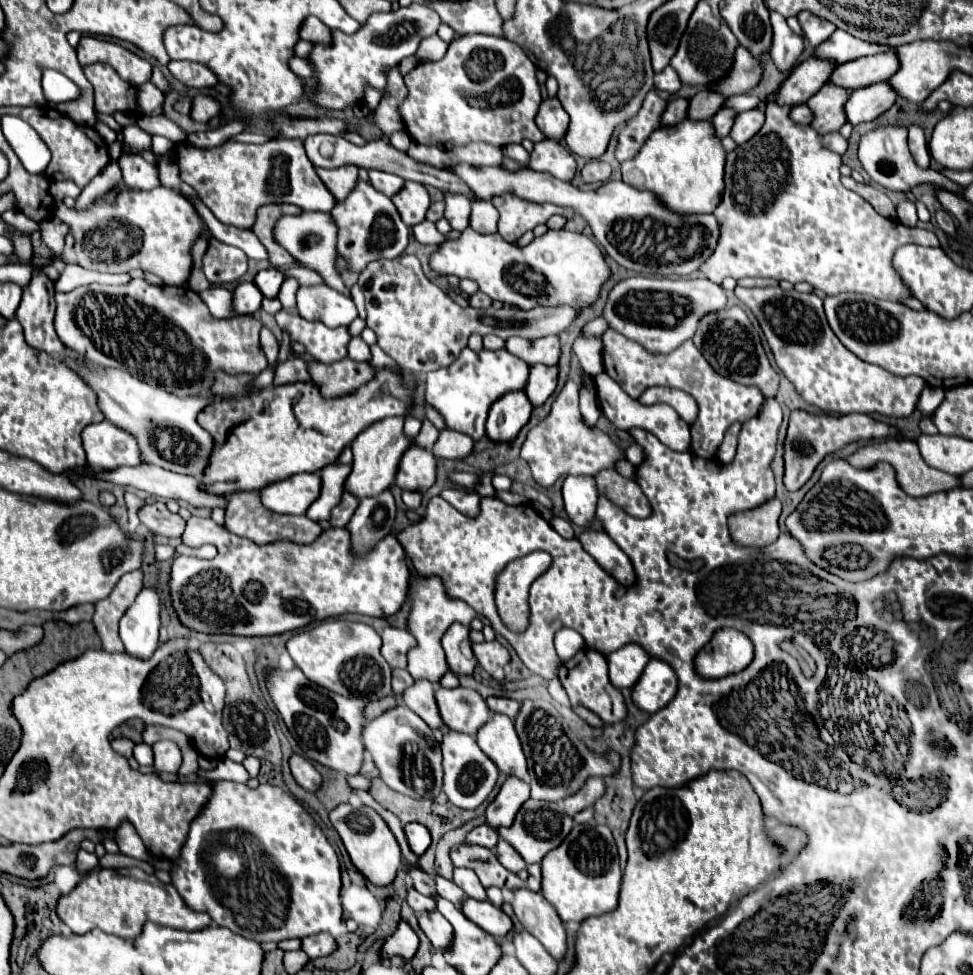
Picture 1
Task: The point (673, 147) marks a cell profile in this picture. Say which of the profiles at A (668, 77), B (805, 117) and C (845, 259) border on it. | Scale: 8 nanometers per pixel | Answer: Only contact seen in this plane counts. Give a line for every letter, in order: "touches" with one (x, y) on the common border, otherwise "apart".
A: apart
B: apart
C: touches (723, 181)

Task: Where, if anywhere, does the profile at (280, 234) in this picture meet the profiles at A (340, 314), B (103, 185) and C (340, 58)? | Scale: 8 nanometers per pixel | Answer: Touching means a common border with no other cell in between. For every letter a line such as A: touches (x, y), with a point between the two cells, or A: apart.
A: touches (335, 288)
B: apart
C: apart

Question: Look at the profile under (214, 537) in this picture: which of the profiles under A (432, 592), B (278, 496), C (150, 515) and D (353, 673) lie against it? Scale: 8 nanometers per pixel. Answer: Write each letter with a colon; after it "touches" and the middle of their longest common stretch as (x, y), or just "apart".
A: touches (408, 587)
B: apart
C: touches (184, 528)
D: touches (320, 621)

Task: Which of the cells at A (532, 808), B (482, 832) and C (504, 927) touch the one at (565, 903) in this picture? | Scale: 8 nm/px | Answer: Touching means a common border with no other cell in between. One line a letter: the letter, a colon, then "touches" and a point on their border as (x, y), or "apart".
A: touches (558, 845)
B: apart
C: apart

